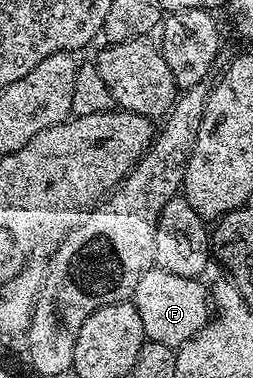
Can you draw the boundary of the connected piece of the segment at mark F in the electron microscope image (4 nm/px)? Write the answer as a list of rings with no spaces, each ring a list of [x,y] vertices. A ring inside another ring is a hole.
[[[152,269],[144,273],[144,277],[140,277],[132,302],[138,308],[140,321],[144,321],[144,333],[149,342],[177,349],[187,343],[209,321],[212,303],[207,288],[205,291],[198,285],[198,279],[176,277],[172,273],[157,269]]]

